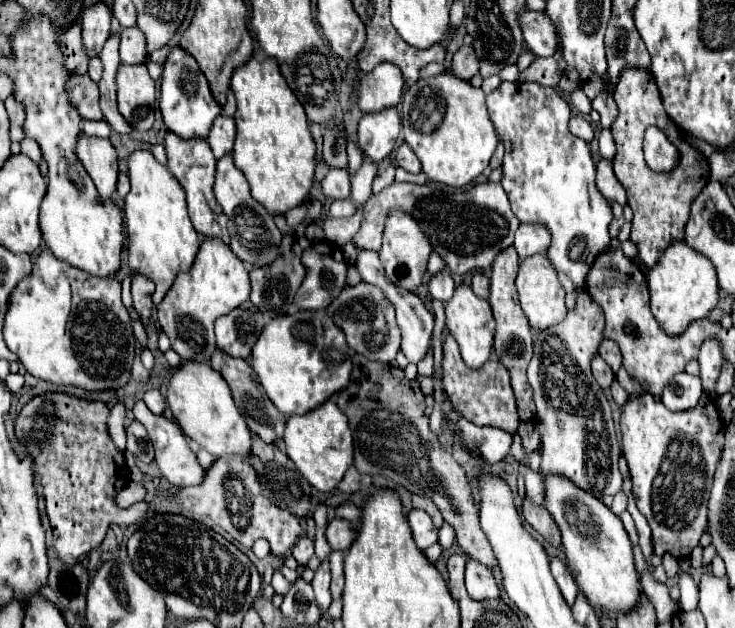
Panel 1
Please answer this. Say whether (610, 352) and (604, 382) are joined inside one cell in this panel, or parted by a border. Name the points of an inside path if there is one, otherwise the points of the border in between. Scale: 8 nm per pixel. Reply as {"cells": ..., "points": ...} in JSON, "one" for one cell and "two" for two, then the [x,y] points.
{"cells":"two","points":[[599,354],[613,369],[615,374]]}

